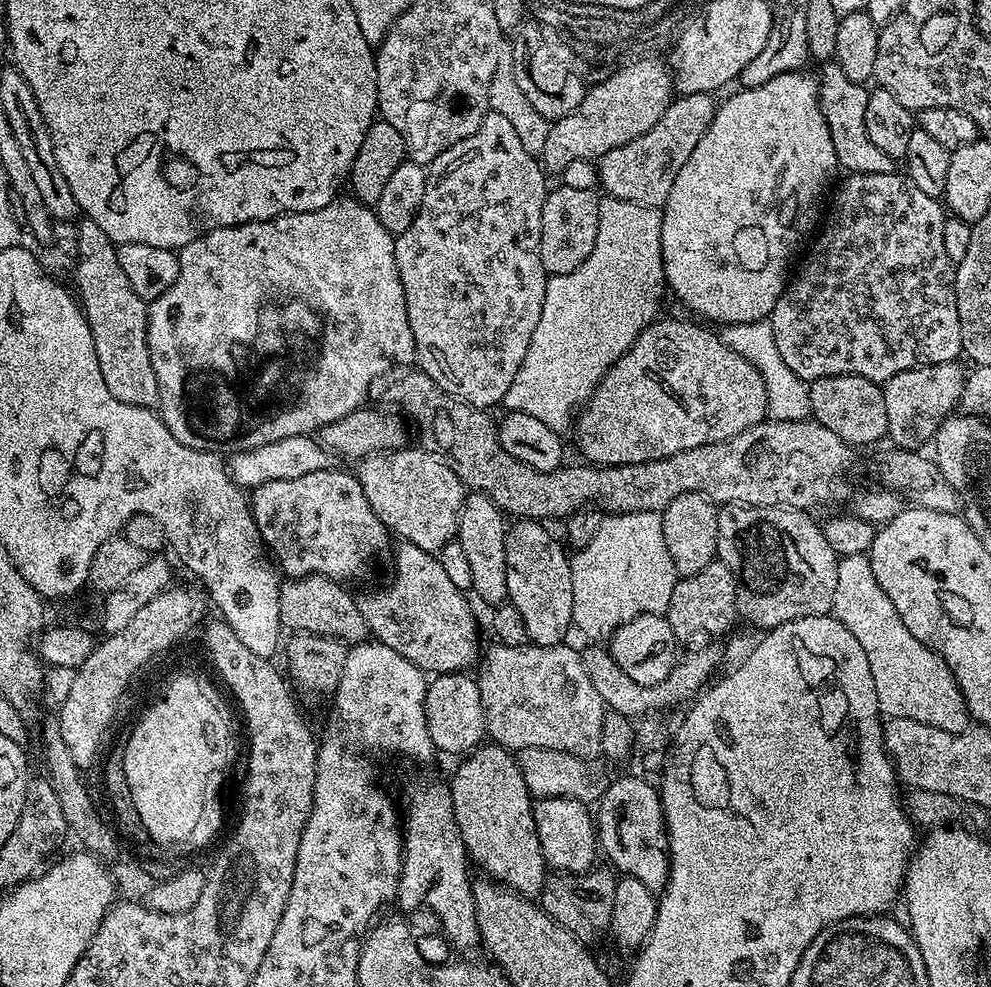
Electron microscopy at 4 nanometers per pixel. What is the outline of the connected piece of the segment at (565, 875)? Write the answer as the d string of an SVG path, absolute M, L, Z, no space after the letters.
M593 867L587 872L562 872L545 875L544 889L538 897L538 903L544 913L558 926L570 930L580 940L591 942L599 938L603 932L611 929L611 915L614 914L614 894L617 873L611 867Z

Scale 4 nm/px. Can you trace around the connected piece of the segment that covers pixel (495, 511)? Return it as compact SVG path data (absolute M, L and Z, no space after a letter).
M469 491L460 507L460 525L456 527L455 539L459 540L466 558L470 562L471 591L477 592L486 603L499 606L508 600L506 586L506 527L505 513L500 511L486 494Z

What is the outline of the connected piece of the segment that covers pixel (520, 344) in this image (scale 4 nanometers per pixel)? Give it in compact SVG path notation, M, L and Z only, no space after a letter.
M489 111L488 117L482 122L482 126L478 126L478 130L474 130L474 134L470 134L470 138L462 138L462 142L450 146L450 150L438 154L438 158L434 158L431 164L427 165L426 171L428 173L428 181L426 182L426 194L422 194L422 206L418 210L414 222L410 222L410 226L406 226L406 230L401 236L395 237L398 274L402 278L402 290L406 298L406 314L410 318L410 330L414 334L416 364L418 365L419 371L425 372L446 395L452 396L456 400L462 400L465 404L471 404L473 408L492 410L495 404L499 405L501 401L503 401L506 390L510 390L510 382L514 382L514 374L518 374L518 370L522 366L522 362L528 353L530 338L538 326L538 318L542 318L542 302L546 298L546 286L548 285L549 278L548 273L544 271L544 267L542 266L542 254L540 253L540 243L542 242L542 206L549 194L550 184L544 181L546 172L542 167L541 161L537 159L537 157L531 156L531 154L522 147L522 141L518 139L518 134L514 130L514 125L510 123L507 118L502 118L502 114L498 114L494 111Z

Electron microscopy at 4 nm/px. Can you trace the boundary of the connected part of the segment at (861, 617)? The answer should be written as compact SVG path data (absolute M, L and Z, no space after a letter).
M850 554L839 557L838 586L834 589L834 606L831 615L854 638L858 638L858 646L866 654L866 662L870 662L870 675L874 678L874 694L876 707L885 717L914 718L914 722L926 722L926 726L938 726L938 730L947 732L964 732L970 726L968 707L964 701L962 690L954 678L954 674L946 666L946 662L934 650L922 646L910 630L906 630L906 622L898 618L898 610L894 610L894 602L886 598L886 590L878 586L878 578L874 578L871 559L865 554Z

